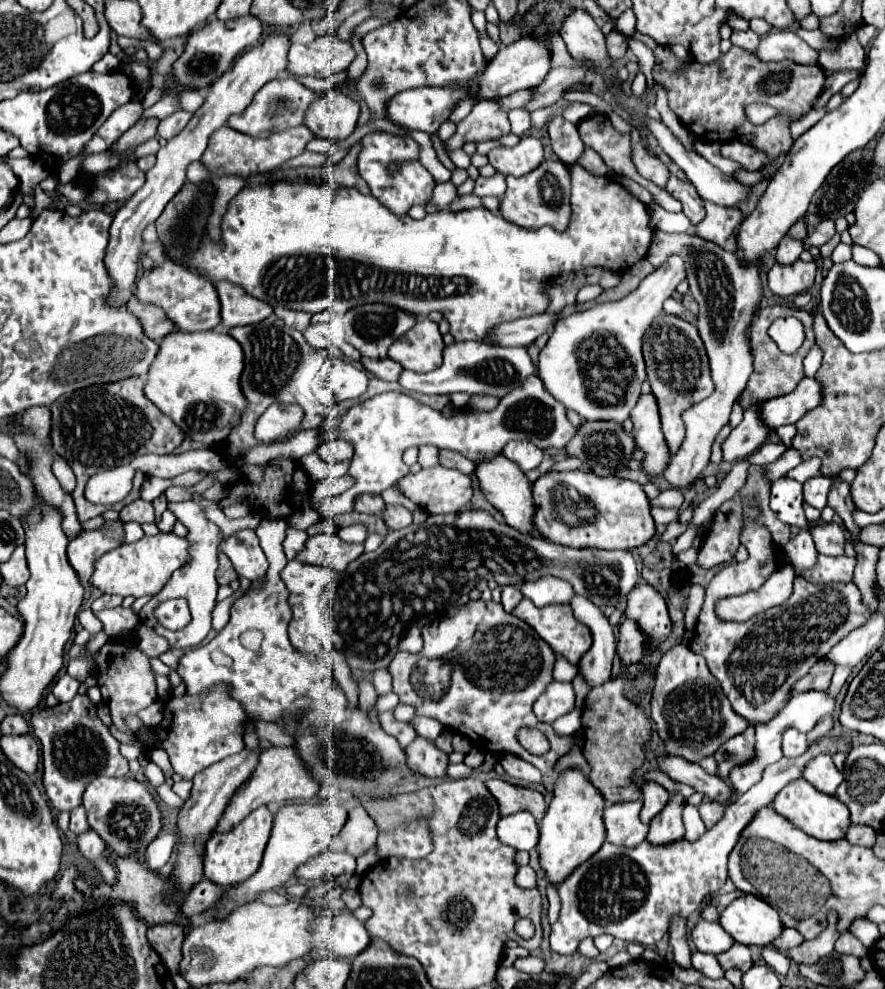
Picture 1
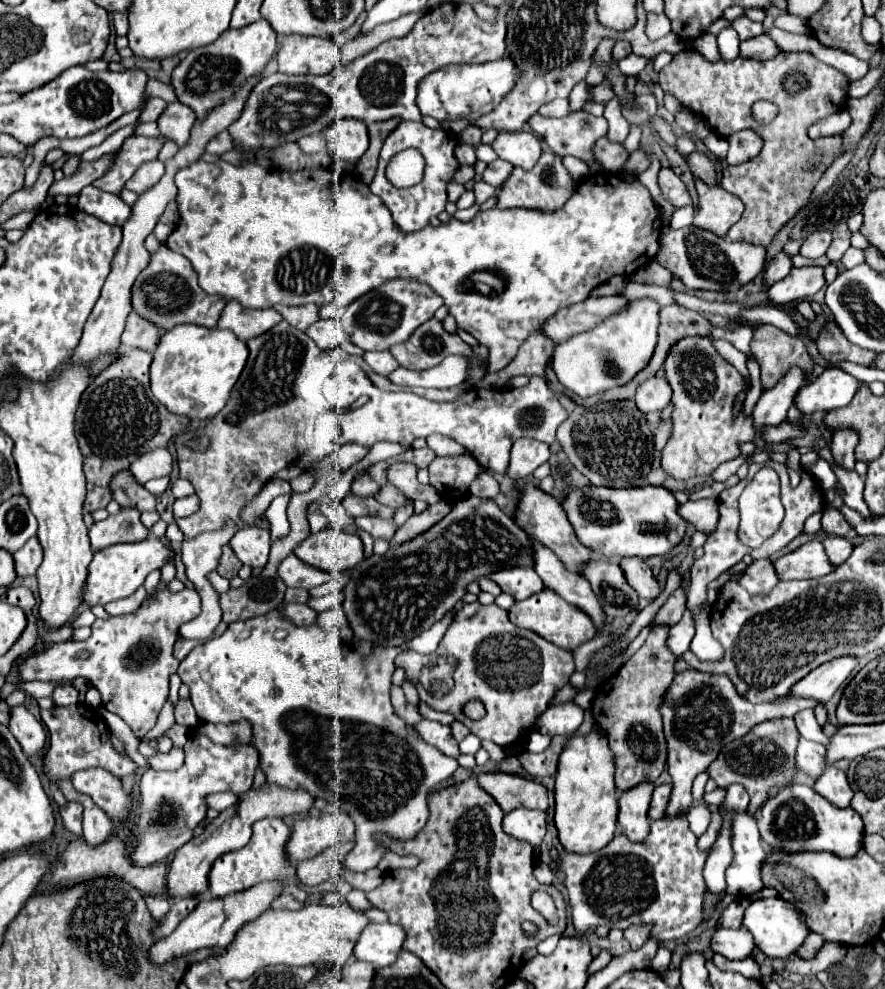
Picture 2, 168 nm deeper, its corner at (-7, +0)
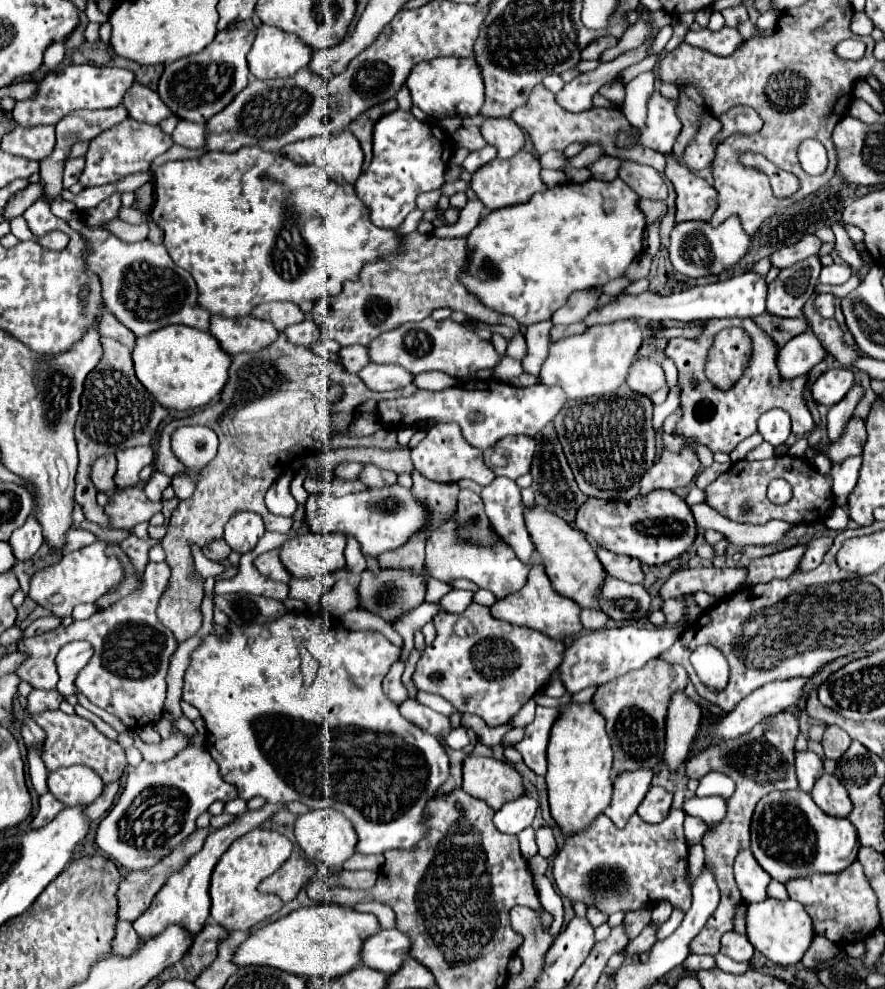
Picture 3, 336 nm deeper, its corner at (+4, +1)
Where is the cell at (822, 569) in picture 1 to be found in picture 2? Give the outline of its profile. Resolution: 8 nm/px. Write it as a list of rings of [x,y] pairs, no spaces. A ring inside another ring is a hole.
[[[812,540],[798,550],[780,556],[776,562],[776,574],[780,580],[804,580],[804,578],[820,578],[836,566],[832,566],[824,554],[824,546],[820,540]]]

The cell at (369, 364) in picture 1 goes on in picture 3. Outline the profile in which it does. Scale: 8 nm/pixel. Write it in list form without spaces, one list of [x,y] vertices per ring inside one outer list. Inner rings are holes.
[[[361,345],[343,347],[343,349],[339,351],[339,357],[341,357],[341,363],[345,365],[345,369],[347,369],[349,373],[359,373],[365,365],[371,363],[369,349],[367,349],[367,347],[361,347]]]

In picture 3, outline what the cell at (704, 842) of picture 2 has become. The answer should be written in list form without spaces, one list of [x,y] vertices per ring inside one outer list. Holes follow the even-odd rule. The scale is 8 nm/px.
[[[699,841],[699,843],[695,843],[695,845],[691,845],[691,847],[689,847],[689,865],[691,865],[691,881],[693,881],[693,877],[697,877],[697,873],[699,873],[699,869],[701,869],[703,861],[705,861],[705,853],[703,853],[703,843]]]

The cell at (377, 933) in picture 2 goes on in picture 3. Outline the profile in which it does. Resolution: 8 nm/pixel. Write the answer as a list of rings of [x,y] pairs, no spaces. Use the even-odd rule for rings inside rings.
[[[379,929],[361,947],[361,963],[381,973],[395,973],[409,955],[409,937],[397,929]]]

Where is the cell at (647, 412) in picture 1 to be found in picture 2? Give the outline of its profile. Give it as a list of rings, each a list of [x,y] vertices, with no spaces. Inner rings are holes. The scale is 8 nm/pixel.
[[[660,376],[648,378],[636,390],[636,404],[644,414],[654,410],[664,410],[670,398],[672,398],[672,388],[668,386],[668,380]]]

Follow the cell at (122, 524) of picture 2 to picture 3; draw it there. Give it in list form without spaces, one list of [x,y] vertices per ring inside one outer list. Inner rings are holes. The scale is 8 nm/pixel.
[[[129,487],[123,491],[115,491],[105,505],[105,515],[109,517],[111,529],[133,529],[137,523],[149,521],[151,515],[161,511],[161,501],[151,503],[143,487]]]

